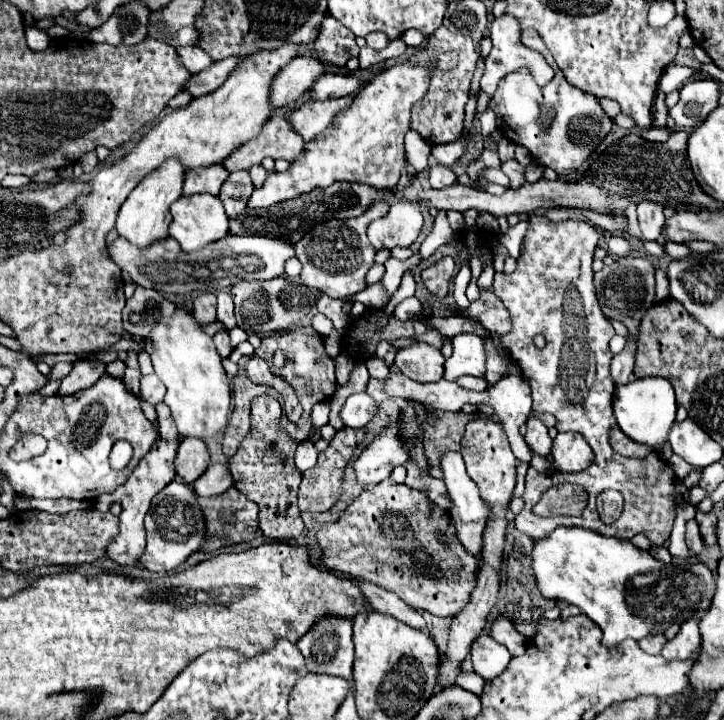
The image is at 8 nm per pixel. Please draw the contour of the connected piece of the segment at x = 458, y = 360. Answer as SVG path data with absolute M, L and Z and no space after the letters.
M457 333L453 337L453 355L445 361L445 379L455 381L459 375L485 377L485 343L475 333Z

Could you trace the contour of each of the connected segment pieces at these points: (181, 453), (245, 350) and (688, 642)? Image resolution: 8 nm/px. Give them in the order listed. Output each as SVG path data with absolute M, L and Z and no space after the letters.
M183 439L175 455L175 471L183 483L197 481L209 465L209 451L201 439Z
M245 341L243 343L240 343L230 354L228 357L231 361L234 363L238 363L238 361L243 356L253 356L255 353L254 347L248 342Z
M693 615L691 619L687 619L679 633L667 641L667 645L663 647L661 655L665 659L689 659L691 653L701 649L701 635L699 635L699 617Z

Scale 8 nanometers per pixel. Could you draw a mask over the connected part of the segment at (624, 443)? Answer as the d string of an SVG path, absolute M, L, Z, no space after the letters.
M617 425L611 427L609 439L611 439L611 447L613 447L619 455L623 455L623 457L647 457L647 455L653 451L653 449L649 449L649 447L643 447L643 445L635 443L635 441L629 441L629 439L623 435L623 431L619 431Z

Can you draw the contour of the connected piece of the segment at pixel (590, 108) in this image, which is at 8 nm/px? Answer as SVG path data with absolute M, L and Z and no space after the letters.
M533 29L523 31L521 39L527 47L539 51L545 57L545 61L549 61L549 65L555 69L555 77L541 87L535 83L531 71L527 71L527 67L521 67L519 71L509 73L499 83L489 107L493 107L497 115L497 127L509 141L525 145L539 163L551 167L561 177L567 177L569 173L575 173L589 159L595 147L611 131L613 123L593 95L583 93L581 89L571 87L567 83L563 71L557 67L545 43Z

